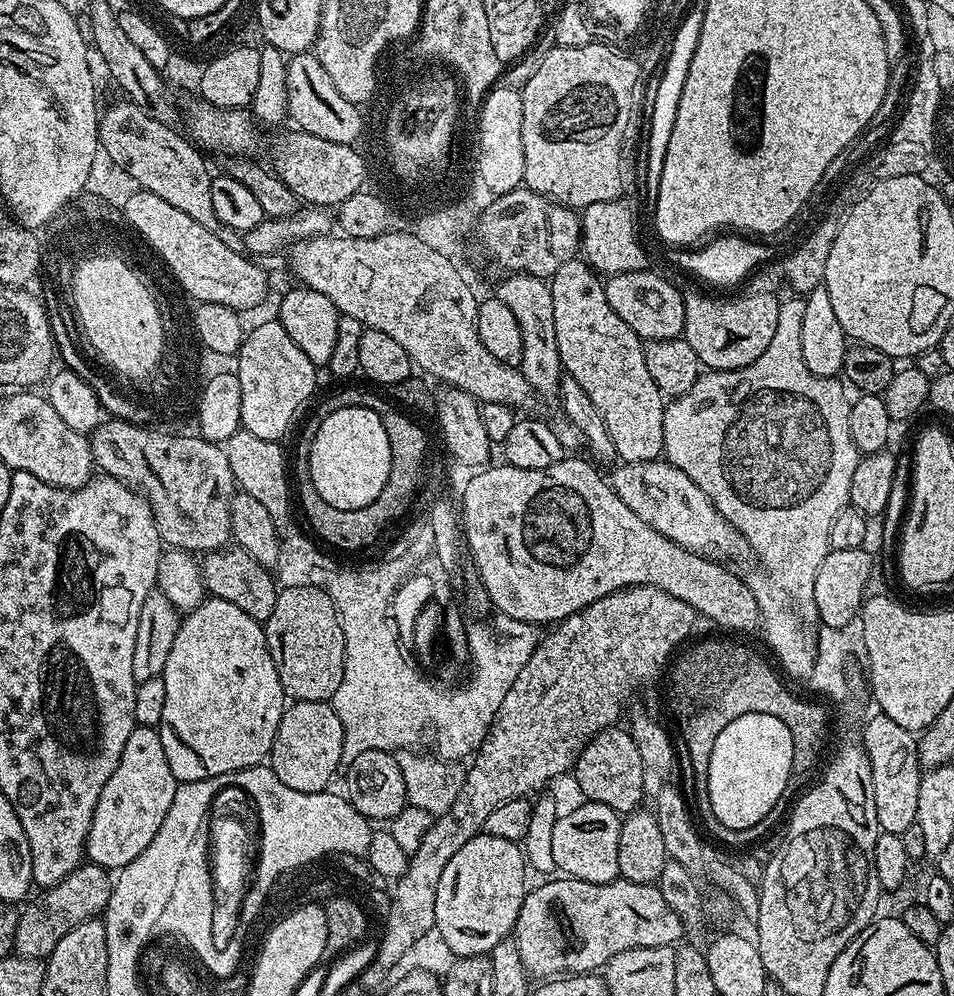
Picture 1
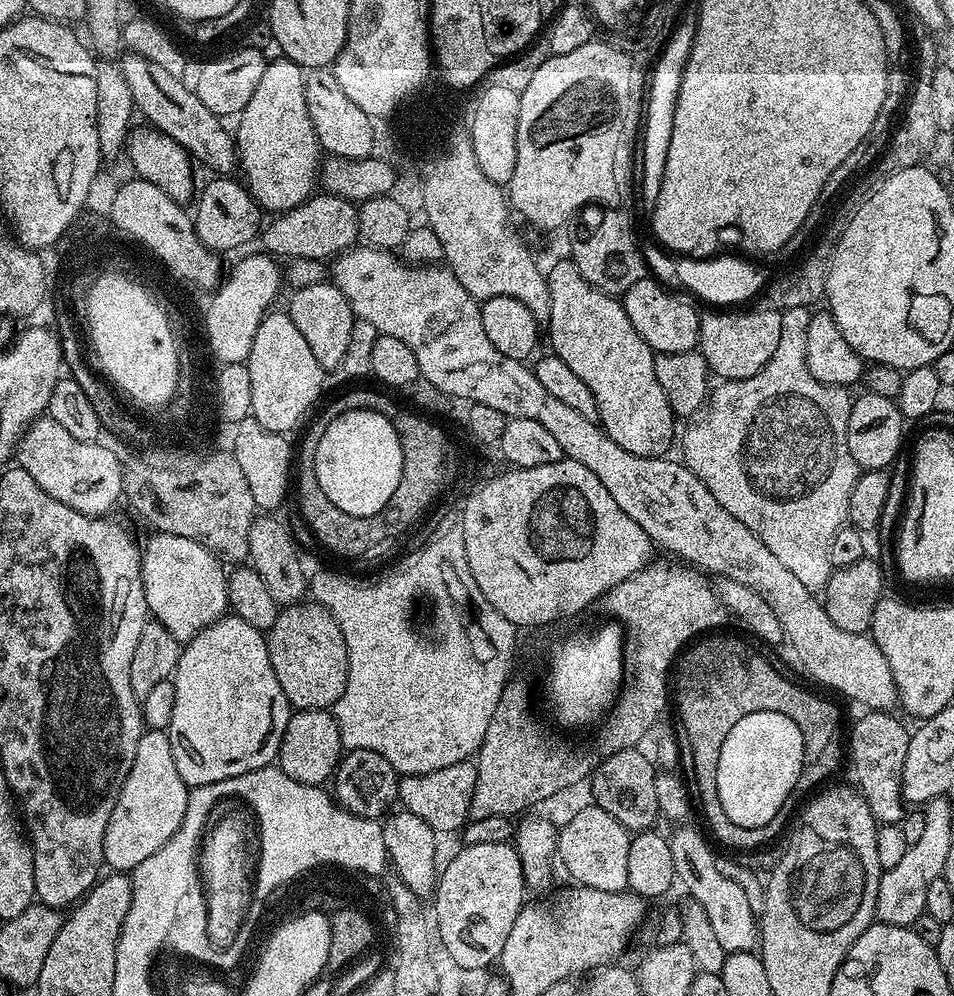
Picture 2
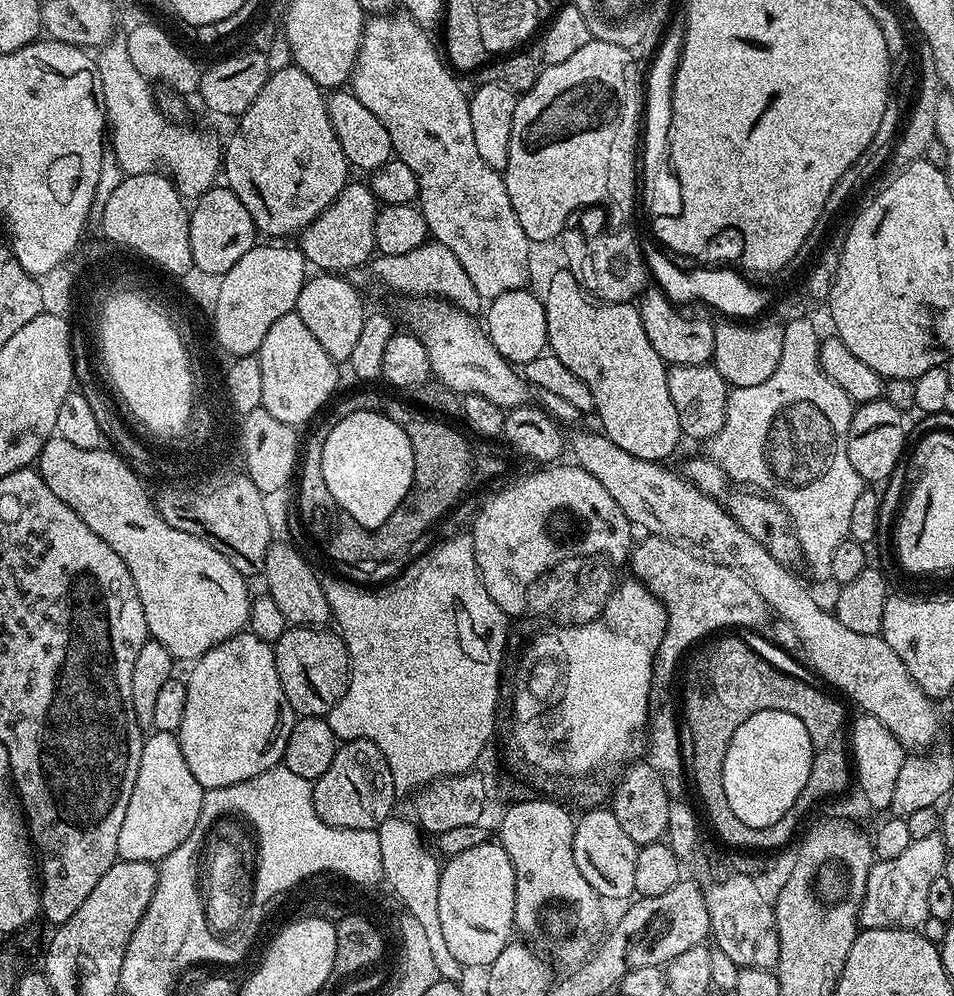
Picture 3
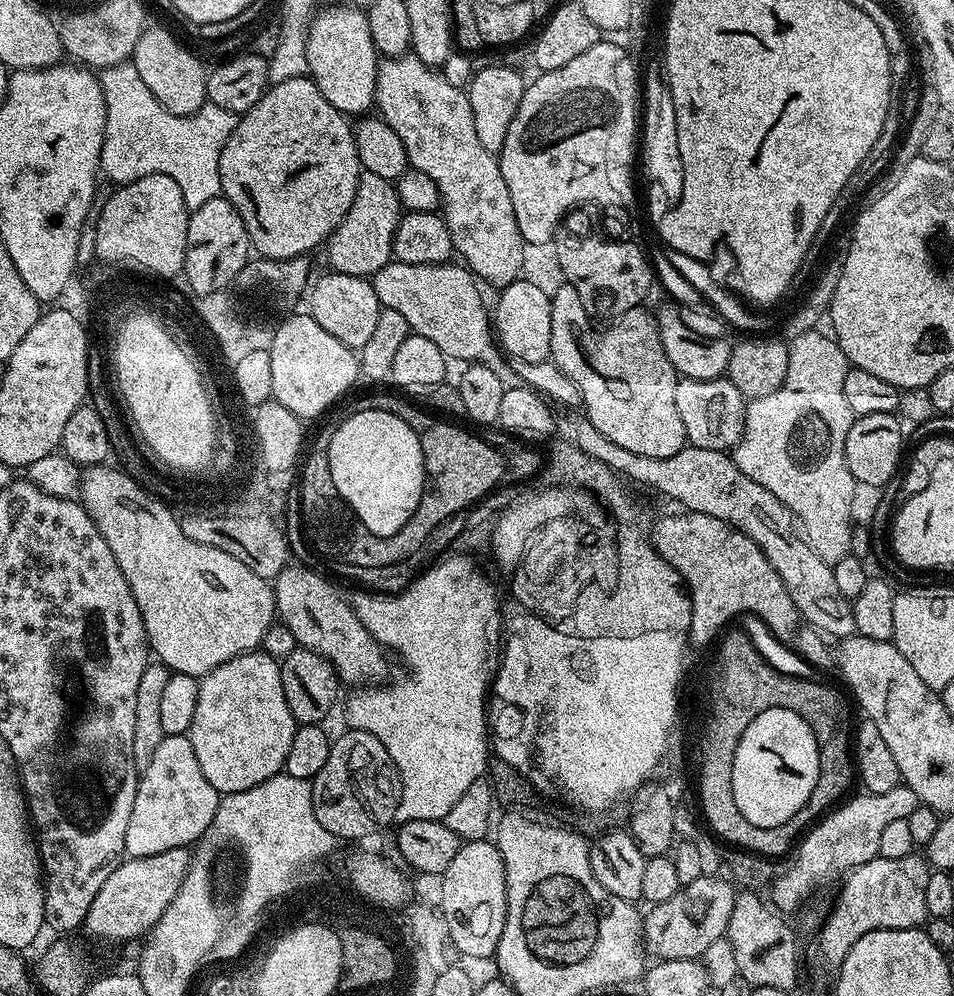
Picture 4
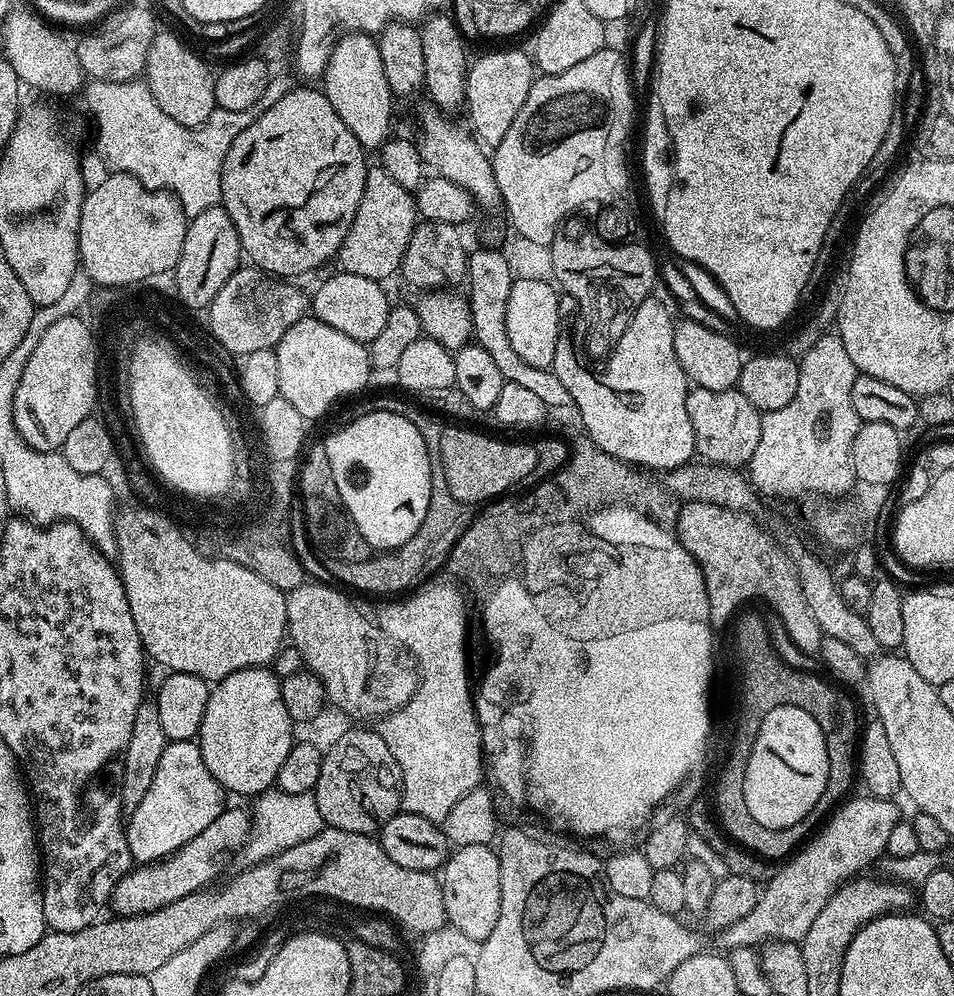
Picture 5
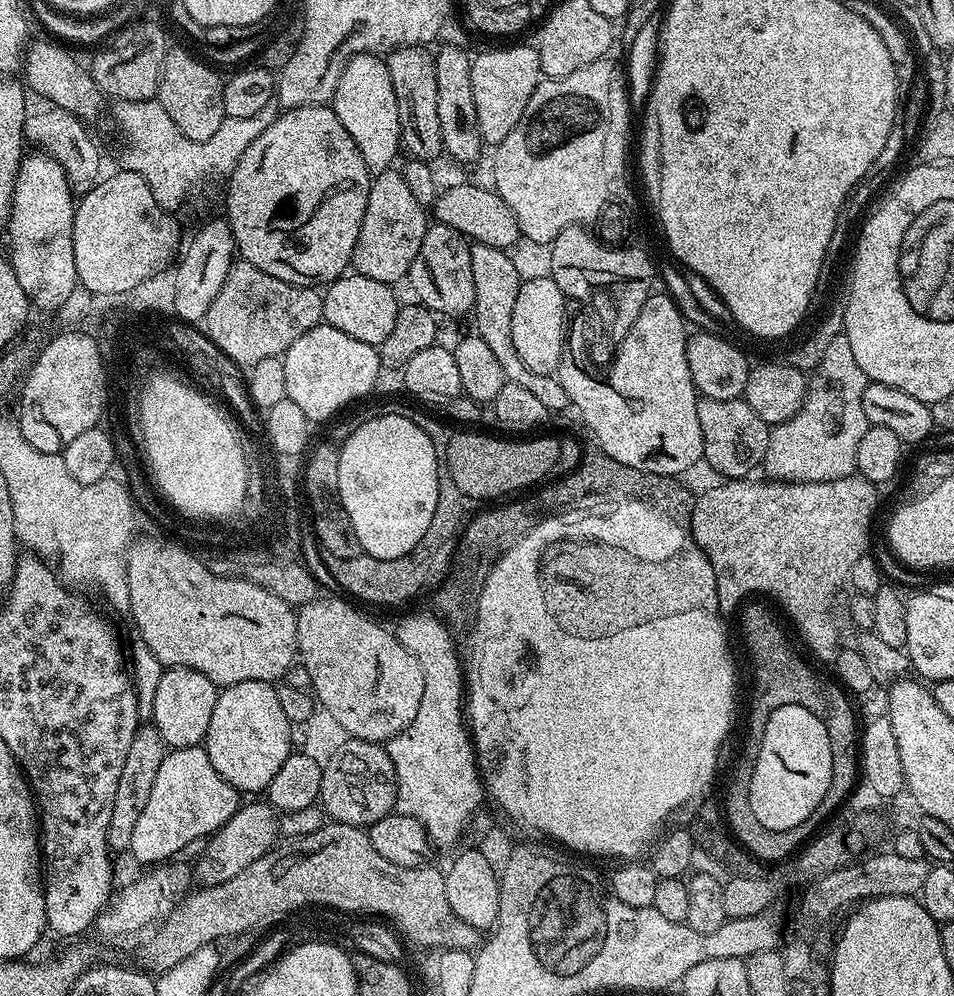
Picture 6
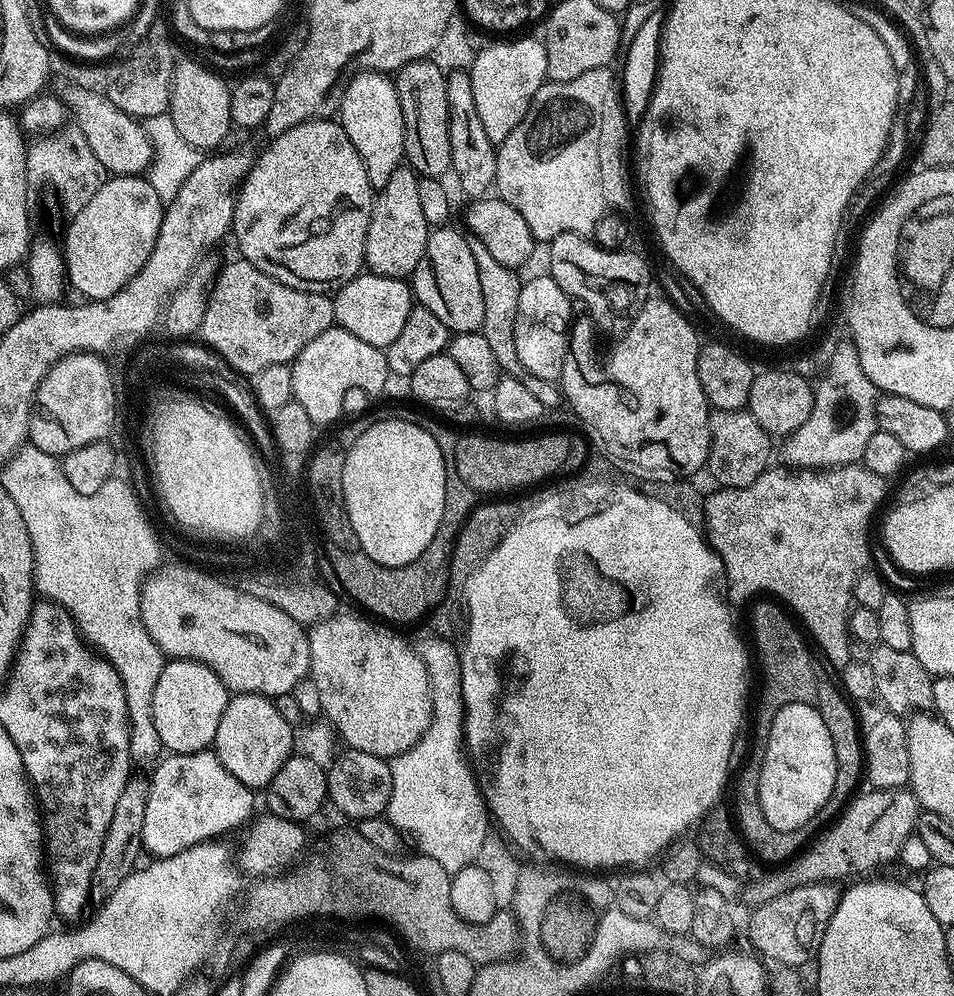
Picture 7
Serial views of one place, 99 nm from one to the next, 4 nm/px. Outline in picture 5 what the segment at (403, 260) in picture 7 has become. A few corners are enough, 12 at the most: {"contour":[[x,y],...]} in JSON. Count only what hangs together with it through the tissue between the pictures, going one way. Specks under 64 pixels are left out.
{"contour":[[369,167],[339,271],[388,282],[417,223],[415,195]]}

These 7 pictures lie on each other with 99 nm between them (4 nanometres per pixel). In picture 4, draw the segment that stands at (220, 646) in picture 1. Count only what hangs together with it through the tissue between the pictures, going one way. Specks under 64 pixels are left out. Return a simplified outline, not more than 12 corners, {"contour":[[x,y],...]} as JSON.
{"contour":[[280,661],[204,675],[186,735],[227,794],[281,775],[297,727]]}

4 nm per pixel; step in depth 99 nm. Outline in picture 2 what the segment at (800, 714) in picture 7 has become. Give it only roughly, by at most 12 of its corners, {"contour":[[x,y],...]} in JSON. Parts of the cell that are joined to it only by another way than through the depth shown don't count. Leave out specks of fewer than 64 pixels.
{"contour":[[781,712],[738,718],[718,754],[718,802],[738,828],[783,813],[804,765]]}

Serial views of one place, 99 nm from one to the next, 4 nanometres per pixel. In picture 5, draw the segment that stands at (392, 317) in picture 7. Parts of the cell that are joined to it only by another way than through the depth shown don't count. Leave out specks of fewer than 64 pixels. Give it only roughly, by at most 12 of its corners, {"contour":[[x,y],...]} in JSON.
{"contour":[[337,271],[311,315],[367,346],[386,326],[381,281]]}

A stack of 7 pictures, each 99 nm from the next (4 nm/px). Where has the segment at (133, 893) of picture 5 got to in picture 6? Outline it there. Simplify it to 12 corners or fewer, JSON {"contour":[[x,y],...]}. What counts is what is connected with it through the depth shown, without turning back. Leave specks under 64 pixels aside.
{"contour":[[260,798],[212,833],[194,876],[221,884],[273,851],[278,813]]}

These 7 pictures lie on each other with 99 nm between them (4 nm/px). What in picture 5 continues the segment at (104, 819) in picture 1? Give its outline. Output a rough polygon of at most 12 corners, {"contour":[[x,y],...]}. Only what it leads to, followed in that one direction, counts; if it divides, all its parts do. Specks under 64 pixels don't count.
{"contour":[[196,740],[169,742],[126,820],[133,861],[186,846],[224,811]]}

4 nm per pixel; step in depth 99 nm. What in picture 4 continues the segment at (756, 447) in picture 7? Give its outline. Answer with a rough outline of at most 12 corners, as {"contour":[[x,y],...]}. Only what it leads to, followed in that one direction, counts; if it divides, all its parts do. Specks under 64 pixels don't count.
{"contour":[[680,378],[676,405],[694,447],[728,452],[746,397],[726,378]]}

